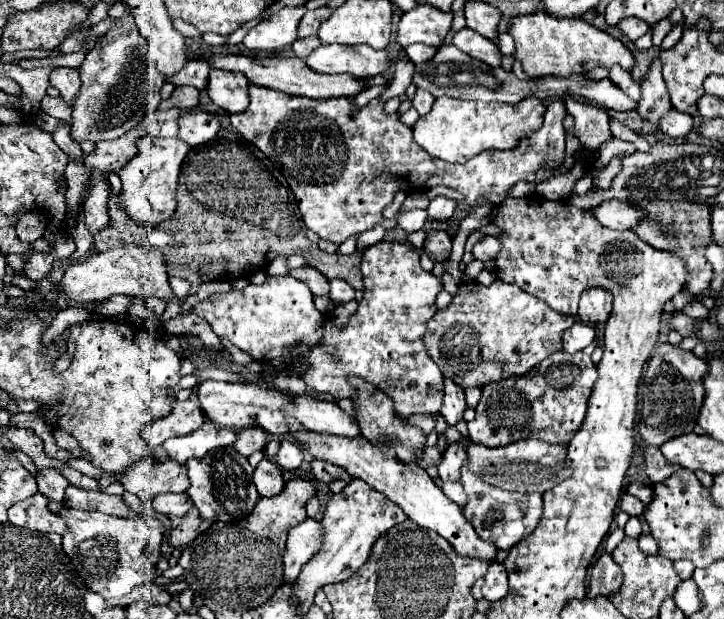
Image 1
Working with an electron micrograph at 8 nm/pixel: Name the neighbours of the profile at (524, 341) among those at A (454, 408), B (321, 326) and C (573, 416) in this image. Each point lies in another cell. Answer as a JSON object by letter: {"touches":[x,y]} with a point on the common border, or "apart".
{"A":{"touches":[455,383]},"B":{"touches":[426,349]},"C":{"touches":[526,373]}}

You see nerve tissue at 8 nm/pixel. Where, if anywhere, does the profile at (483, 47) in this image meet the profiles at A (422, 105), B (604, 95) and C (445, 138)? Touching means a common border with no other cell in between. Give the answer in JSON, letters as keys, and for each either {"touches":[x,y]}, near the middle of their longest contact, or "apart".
{"A":"apart","B":{"touches":[474,57]},"C":"apart"}

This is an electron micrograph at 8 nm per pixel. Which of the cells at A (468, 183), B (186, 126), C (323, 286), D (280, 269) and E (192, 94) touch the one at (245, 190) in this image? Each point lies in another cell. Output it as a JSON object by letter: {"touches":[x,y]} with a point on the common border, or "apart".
{"A":{"touches":[276,168]},"B":{"touches":[208,141]},"C":{"touches":[320,272]},"D":{"touches":[274,259]},"E":"apart"}

